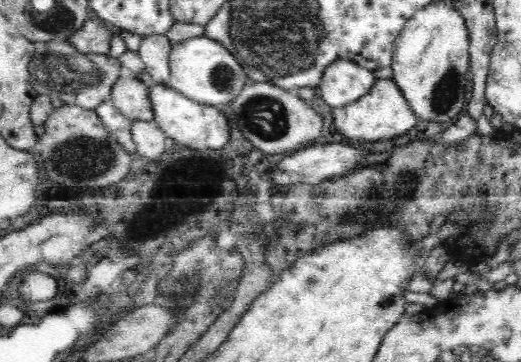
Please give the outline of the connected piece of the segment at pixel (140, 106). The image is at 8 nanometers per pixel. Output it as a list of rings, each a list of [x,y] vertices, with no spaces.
[[[119,77],[111,89],[109,99],[119,112],[132,121],[153,120],[150,88],[137,78]]]

